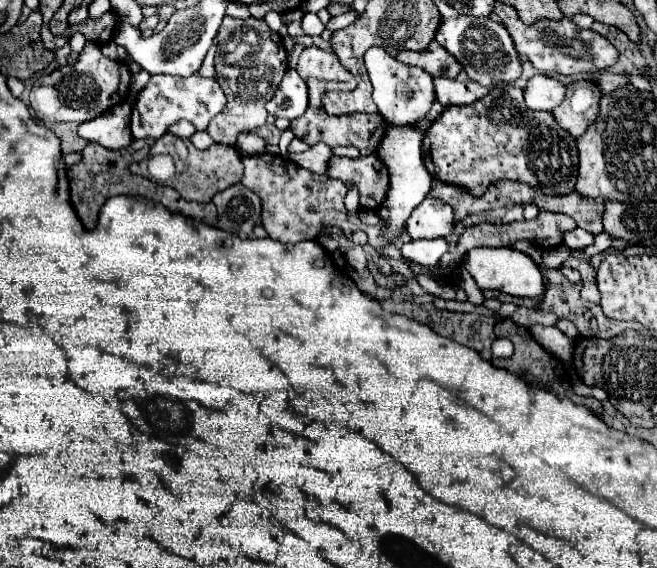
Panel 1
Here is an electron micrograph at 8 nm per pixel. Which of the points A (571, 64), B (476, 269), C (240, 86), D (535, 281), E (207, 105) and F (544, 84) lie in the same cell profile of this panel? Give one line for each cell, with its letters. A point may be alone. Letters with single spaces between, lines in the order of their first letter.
A
B D
C
E
F

